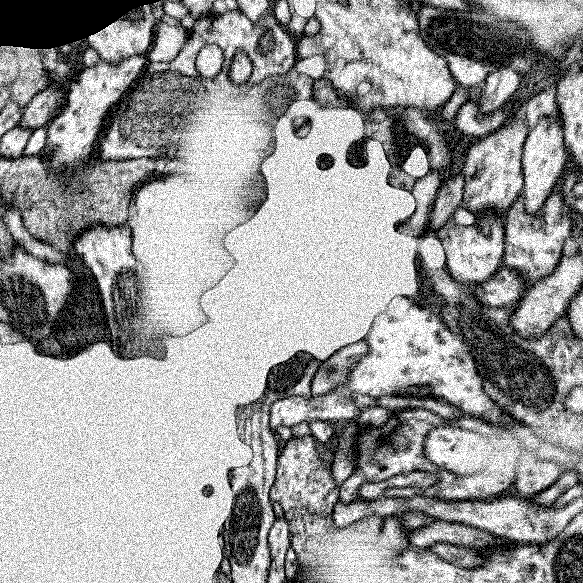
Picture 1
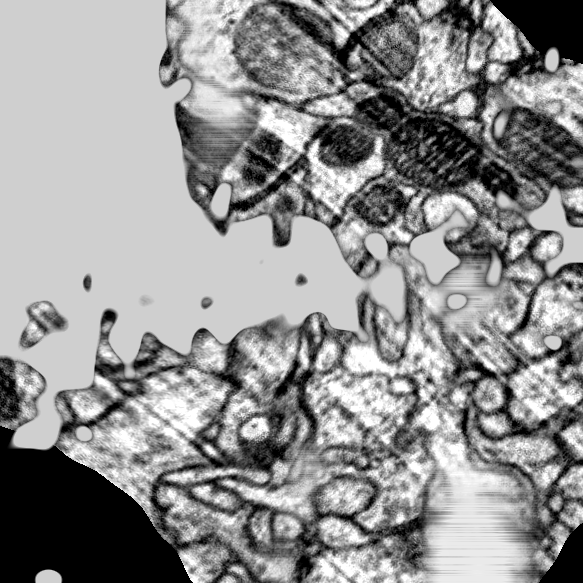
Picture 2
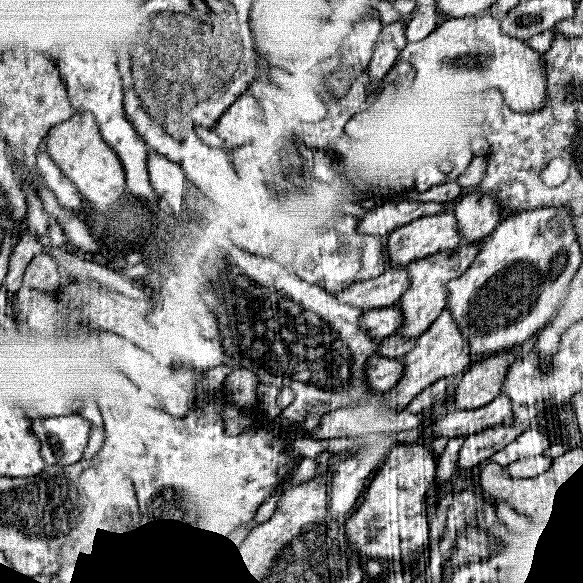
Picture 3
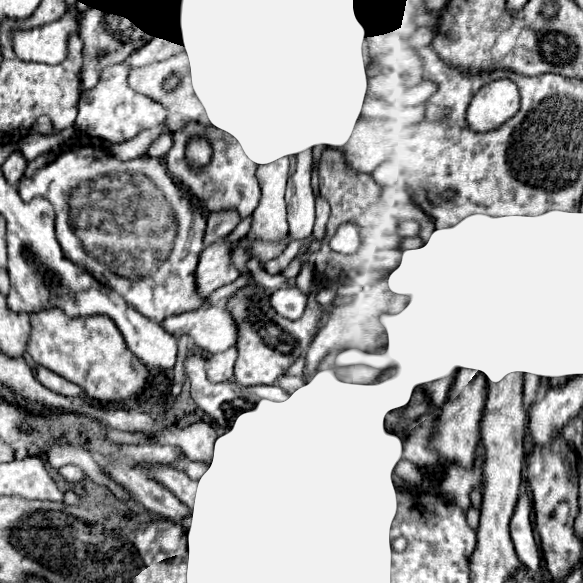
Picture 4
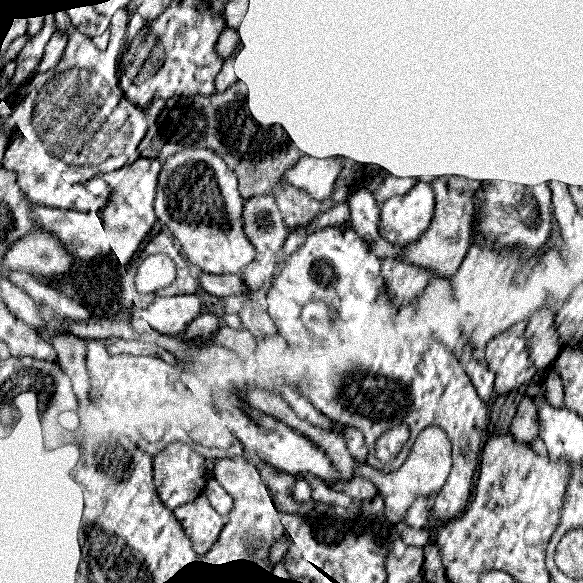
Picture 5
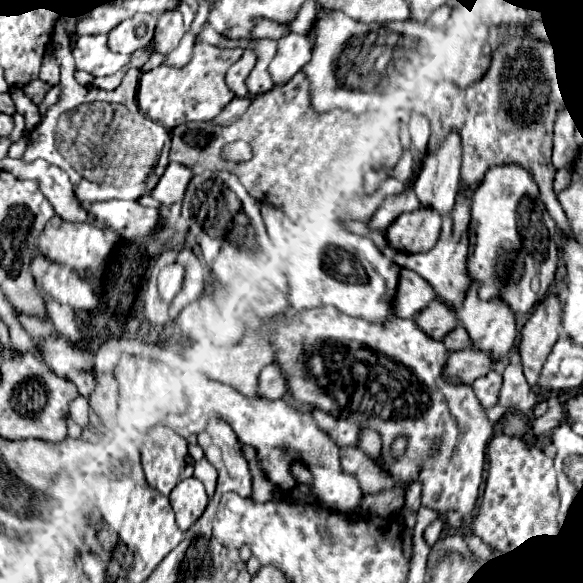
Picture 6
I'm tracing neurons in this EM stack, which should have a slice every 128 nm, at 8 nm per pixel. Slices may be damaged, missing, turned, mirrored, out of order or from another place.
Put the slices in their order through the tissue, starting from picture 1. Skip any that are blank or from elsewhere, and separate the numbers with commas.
1, 2, 5, 6, 3, 4

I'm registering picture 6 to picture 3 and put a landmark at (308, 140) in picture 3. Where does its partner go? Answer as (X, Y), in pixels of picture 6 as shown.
(247, 190)

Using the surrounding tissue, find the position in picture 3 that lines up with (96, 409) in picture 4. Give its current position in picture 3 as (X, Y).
(71, 223)

